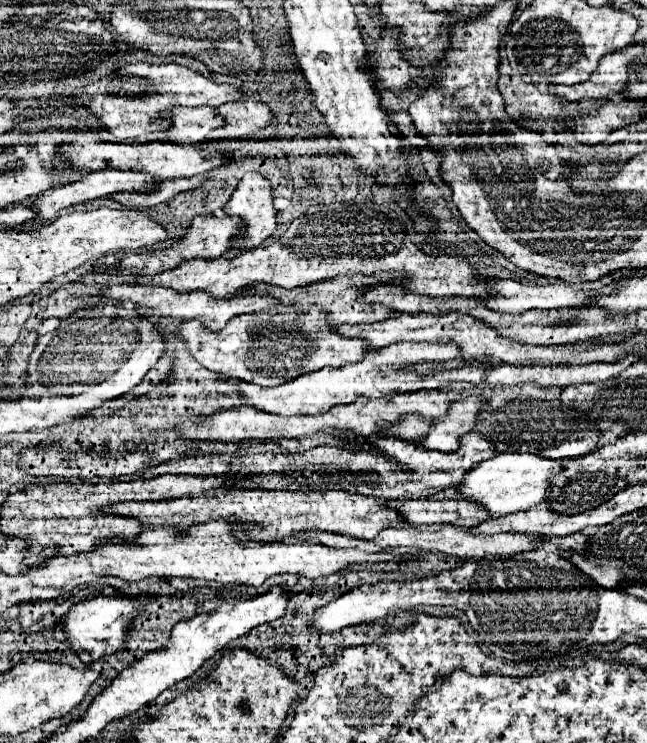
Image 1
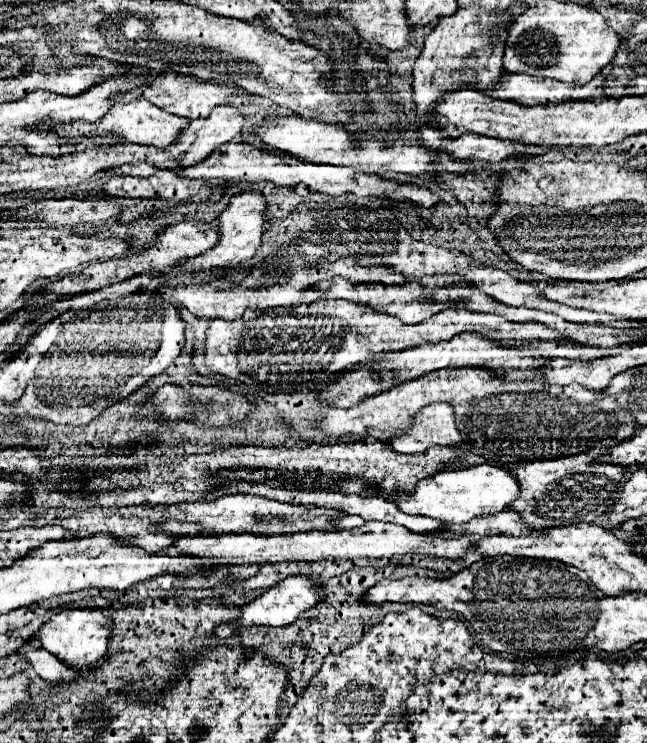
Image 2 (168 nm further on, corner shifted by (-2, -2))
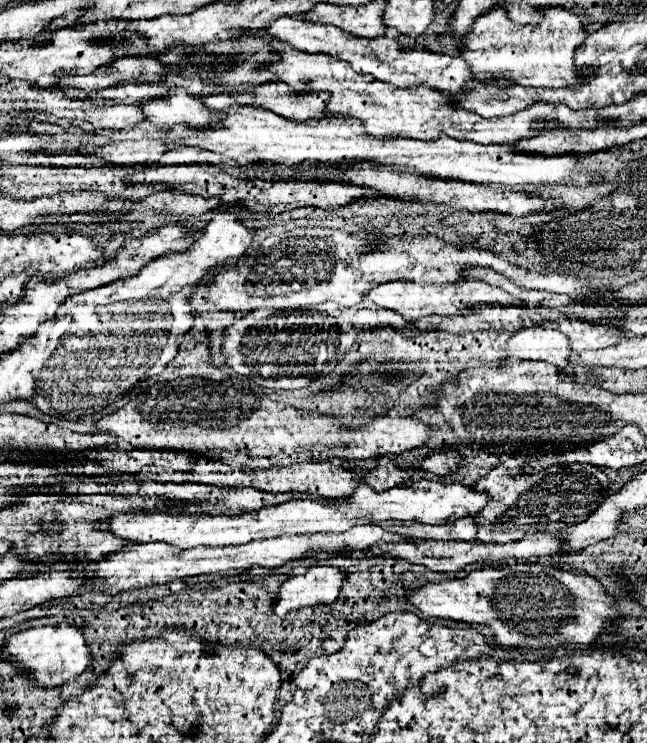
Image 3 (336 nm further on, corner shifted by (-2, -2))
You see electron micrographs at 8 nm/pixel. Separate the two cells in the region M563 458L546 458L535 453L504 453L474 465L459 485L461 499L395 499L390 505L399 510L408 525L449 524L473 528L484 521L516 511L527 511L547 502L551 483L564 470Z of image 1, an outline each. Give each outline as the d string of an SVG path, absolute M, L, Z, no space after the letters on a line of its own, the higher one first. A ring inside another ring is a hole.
M504 453L474 465L459 485L462 498L490 511L493 518L516 511L527 511L547 502L551 483L564 470L563 458L546 458L535 453Z
M443 497L438 499L395 499L390 501L390 505L399 510L399 513L405 517L404 521L412 526L437 523L473 528L493 518L493 515L484 506L464 498L457 499L457 501Z

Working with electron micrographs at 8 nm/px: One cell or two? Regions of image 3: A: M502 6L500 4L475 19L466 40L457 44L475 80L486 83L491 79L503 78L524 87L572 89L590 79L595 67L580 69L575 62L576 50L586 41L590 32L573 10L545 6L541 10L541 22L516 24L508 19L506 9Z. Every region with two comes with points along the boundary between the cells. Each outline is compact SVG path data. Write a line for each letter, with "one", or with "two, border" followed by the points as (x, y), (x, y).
A: one

